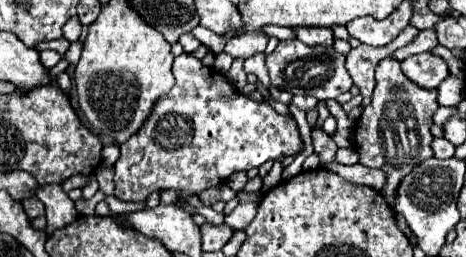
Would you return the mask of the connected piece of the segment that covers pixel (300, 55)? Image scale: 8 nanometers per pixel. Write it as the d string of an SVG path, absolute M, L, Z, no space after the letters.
M283 40L271 54L265 56L265 62L273 86L291 94L305 94L315 96L317 100L329 100L347 92L353 84L349 72L345 70L345 58L327 46L305 46L299 40Z

